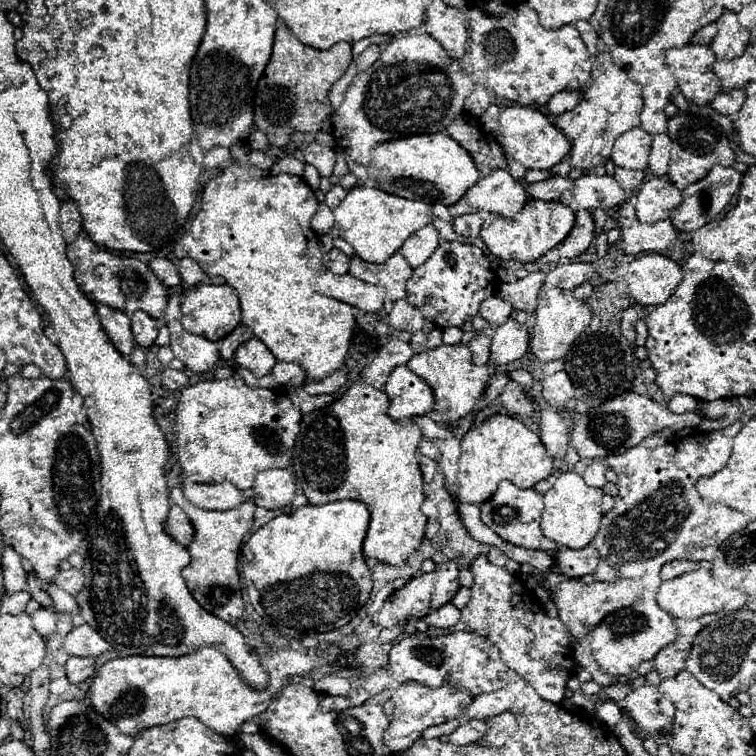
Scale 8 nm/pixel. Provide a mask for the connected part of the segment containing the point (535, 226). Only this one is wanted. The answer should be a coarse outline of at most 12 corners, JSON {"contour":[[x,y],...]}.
{"contour":[[530,199],[518,217],[490,213],[480,237],[494,255],[532,263],[562,245],[574,211]]}

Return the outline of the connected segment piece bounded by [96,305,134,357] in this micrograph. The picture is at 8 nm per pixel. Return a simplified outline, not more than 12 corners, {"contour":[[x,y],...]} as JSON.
{"contour":[[98,305],[98,319],[112,345],[130,355],[130,317]]}

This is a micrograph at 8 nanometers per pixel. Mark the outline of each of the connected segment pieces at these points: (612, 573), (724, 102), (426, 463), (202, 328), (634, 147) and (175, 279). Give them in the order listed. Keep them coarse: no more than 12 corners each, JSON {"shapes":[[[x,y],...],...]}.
{"shapes":[[[600,561],[594,573],[600,581],[616,581],[618,571]],[[724,89],[710,101],[721,114],[738,112],[744,89]],[[420,457],[424,481],[430,483],[436,473],[436,461]],[[198,285],[182,303],[184,331],[210,341],[242,323],[230,285]],[[640,127],[622,133],[612,161],[642,169],[650,159],[652,135]],[[164,257],[152,259],[150,267],[166,287],[176,287],[182,277],[176,265]]]}

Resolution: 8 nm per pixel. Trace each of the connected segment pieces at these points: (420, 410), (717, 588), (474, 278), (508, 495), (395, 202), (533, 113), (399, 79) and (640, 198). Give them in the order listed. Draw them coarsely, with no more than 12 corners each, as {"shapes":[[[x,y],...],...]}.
{"shapes":[[[398,365],[384,391],[390,417],[412,419],[436,409],[430,385]],[[708,569],[660,585],[660,607],[698,619],[736,611],[748,595],[724,587]],[[440,241],[414,269],[408,301],[462,327],[494,293],[486,253]],[[502,481],[480,505],[504,541],[554,553],[538,517],[542,495]],[[356,185],[332,237],[384,263],[430,223],[432,207]],[[508,107],[502,143],[526,169],[552,169],[572,143],[538,109]],[[396,35],[336,111],[350,159],[446,131],[478,79]],[[648,179],[632,197],[638,219],[668,219],[682,191],[668,179]]]}

